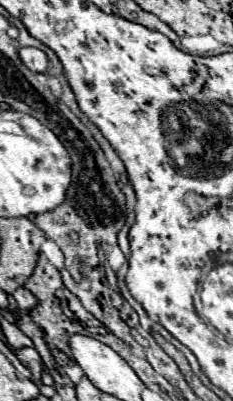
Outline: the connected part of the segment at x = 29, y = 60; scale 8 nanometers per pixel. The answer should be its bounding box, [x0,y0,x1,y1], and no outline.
[19,47,49,73]

